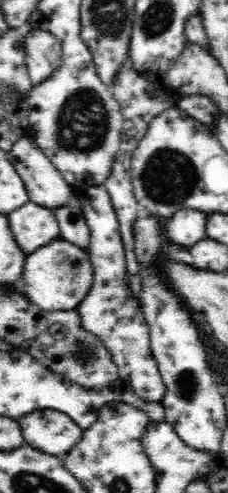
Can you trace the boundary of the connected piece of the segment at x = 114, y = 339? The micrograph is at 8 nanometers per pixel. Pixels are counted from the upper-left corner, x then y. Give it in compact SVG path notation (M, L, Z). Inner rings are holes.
M101 184L78 192L75 202L81 207L90 231L87 250L93 268L92 289L89 289L85 299L76 308L81 317L81 326L99 338L109 351L118 367L120 383L130 387L141 399L160 402L165 395L165 384L150 349L150 328L141 304L130 297L125 272L125 250L111 196L104 184Z

